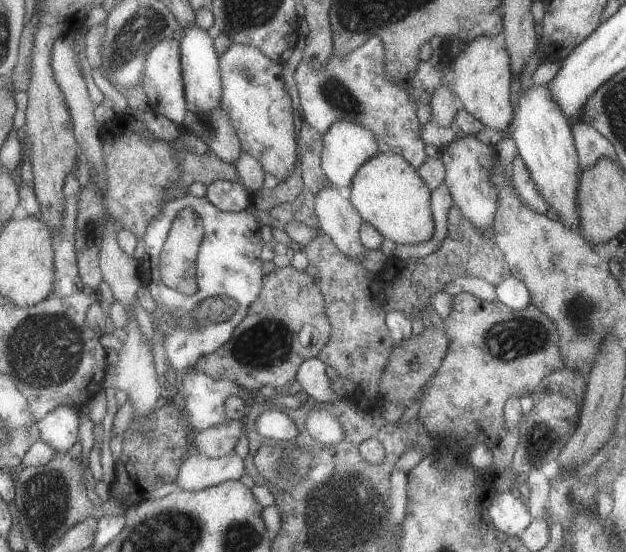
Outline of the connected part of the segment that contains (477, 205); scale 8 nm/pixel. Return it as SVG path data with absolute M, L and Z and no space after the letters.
M453 126L455 139L441 148L441 161L444 165L444 183L450 191L452 203L460 209L460 213L476 231L486 231L494 221L497 210L496 189L490 183L490 167L494 165L497 155L491 145L485 145L474 135L466 134L460 128Z

